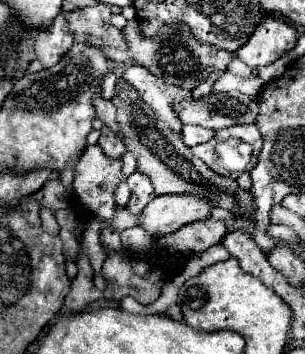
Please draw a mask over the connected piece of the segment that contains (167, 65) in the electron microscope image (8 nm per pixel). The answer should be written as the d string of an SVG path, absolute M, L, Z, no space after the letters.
M133 19L133 21L127 21L127 25L123 27L123 37L127 41L127 53L137 65L151 69L151 73L155 73L157 77L163 77L163 81L167 83L189 89L189 91L195 89L201 81L205 81L213 71L225 71L233 59L231 51L215 49L213 45L199 43L185 23L165 25L163 29L159 29L155 37L145 37L139 31L137 21Z

